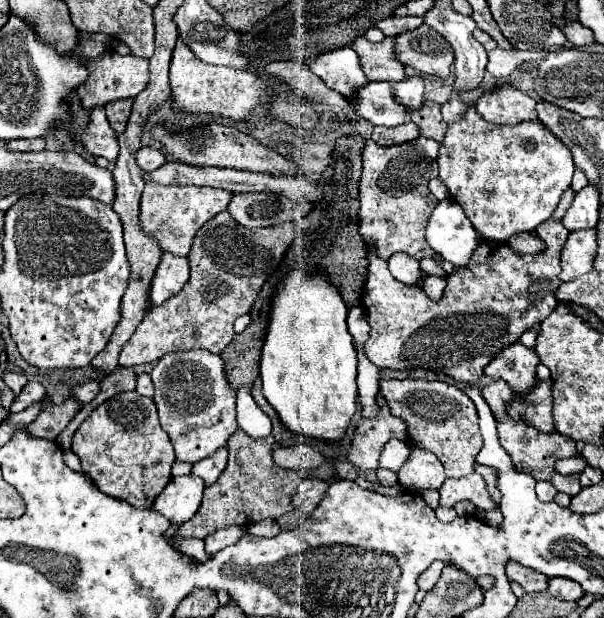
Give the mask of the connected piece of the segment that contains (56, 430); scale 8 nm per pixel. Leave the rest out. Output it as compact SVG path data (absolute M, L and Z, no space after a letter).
M71 398L59 406L49 402L39 412L39 416L27 426L27 434L35 438L43 438L43 440L55 440L61 434L61 430L71 422L71 418L77 414L79 408L81 404Z

